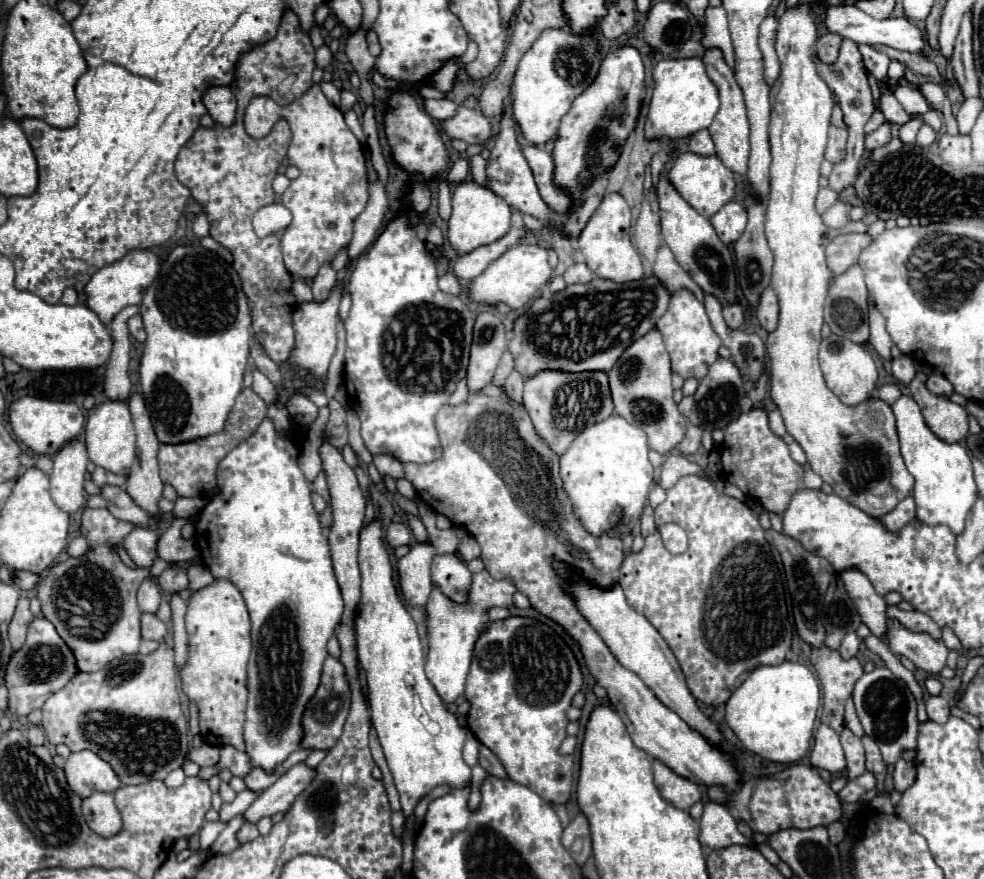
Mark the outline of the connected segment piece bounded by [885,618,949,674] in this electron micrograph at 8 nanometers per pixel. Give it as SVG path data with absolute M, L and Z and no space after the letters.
M889 618L885 640L893 654L909 658L917 668L925 672L939 674L945 668L949 648L943 644L943 640L935 640L931 634L913 632L897 620Z

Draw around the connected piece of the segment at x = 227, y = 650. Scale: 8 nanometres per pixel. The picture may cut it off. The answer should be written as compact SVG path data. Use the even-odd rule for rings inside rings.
M215 580L213 584L193 592L187 602L185 628L189 638L189 656L179 676L189 702L195 702L199 708L201 738L211 746L231 744L233 748L243 750L251 622L241 592L229 580Z

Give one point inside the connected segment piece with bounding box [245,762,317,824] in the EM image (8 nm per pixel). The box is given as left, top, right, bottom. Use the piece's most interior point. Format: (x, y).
(278, 797)

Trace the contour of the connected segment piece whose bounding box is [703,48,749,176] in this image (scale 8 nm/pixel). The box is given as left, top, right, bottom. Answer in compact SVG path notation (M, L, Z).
M707 48L705 54L703 54L703 64L705 64L709 78L717 86L719 100L721 100L719 112L717 112L713 124L709 126L709 134L715 142L715 154L731 172L745 176L747 160L749 160L749 122L747 122L747 108L745 108L743 92L741 92L741 88L735 80L733 70L723 60L723 52L719 48Z

